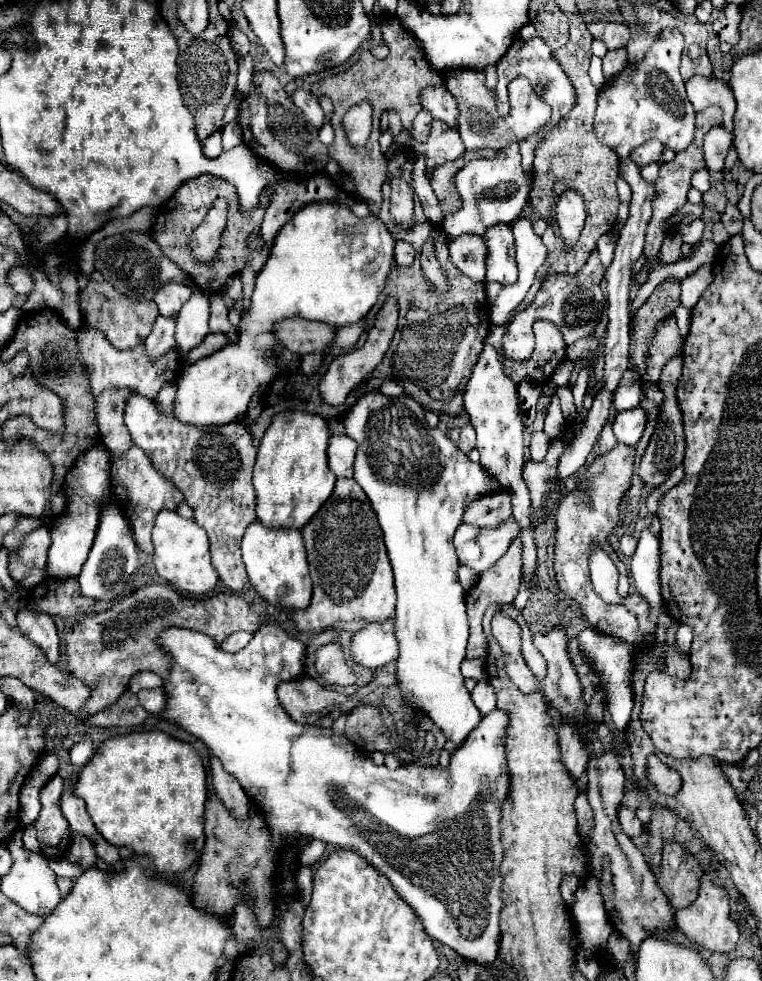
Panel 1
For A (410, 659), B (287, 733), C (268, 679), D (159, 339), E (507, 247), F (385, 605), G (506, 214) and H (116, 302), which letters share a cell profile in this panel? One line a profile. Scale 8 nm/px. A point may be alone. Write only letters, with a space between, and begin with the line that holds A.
A
B C
D
E
F
G
H

